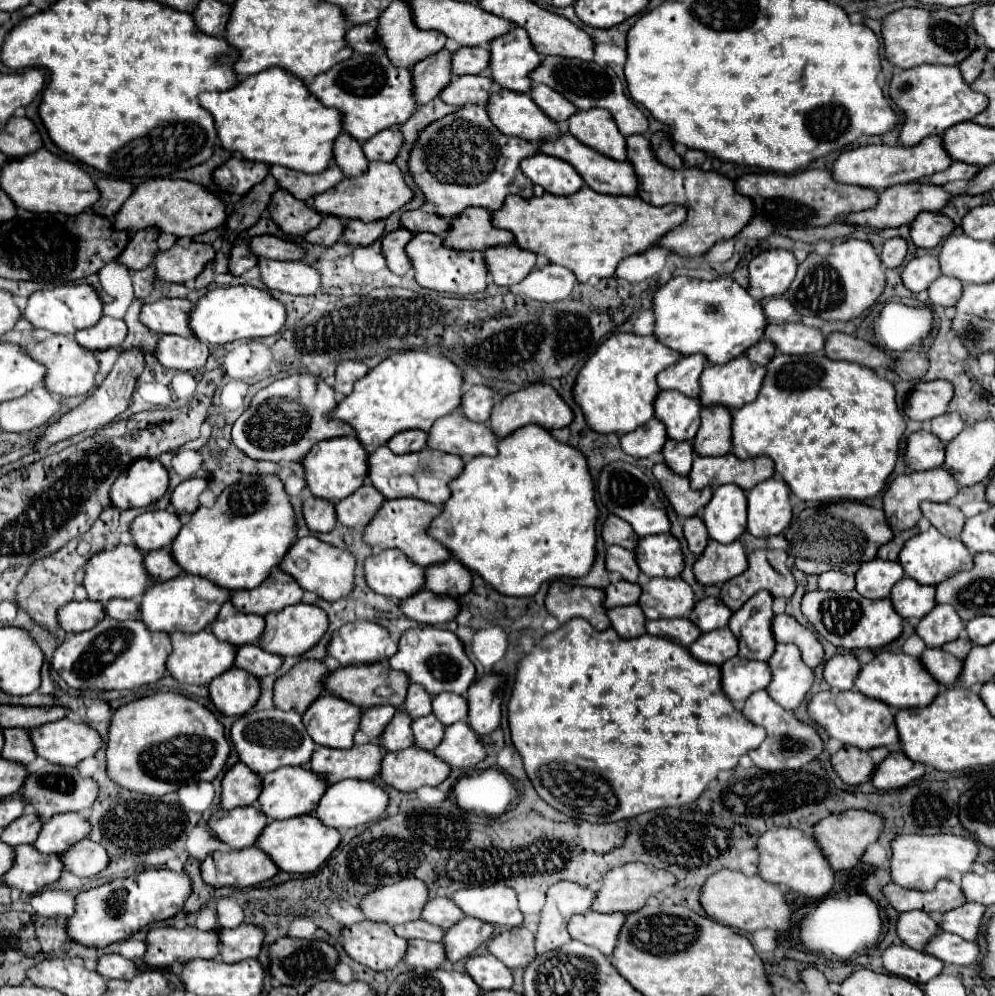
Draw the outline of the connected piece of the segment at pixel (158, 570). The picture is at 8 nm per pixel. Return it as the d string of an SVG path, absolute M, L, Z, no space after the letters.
M170 548L148 552L146 558L144 558L144 566L146 566L148 574L154 578L154 582L166 582L170 578L184 574L184 570L172 558Z

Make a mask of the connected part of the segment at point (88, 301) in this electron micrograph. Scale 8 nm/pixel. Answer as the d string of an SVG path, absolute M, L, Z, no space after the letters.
M70 284L58 286L54 290L38 290L28 298L28 306L22 312L22 318L28 320L34 328L48 330L52 334L74 336L78 330L88 328L102 318L102 300L88 284Z

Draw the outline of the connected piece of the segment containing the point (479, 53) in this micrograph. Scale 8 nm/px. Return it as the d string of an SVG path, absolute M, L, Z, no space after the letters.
M458 48L452 52L452 70L464 70L464 74L482 74L488 68L488 48Z

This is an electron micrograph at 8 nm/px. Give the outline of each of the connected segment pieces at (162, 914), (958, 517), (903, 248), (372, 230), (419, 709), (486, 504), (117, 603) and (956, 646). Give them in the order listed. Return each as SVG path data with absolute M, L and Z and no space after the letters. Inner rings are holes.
M144 870L132 878L118 878L104 886L80 892L76 898L76 912L68 920L68 934L84 946L104 948L136 934L152 922L176 916L188 896L192 894L192 880L186 872L172 870Z
M924 502L922 514L928 518L928 522L934 528L938 528L944 536L950 536L950 538L958 538L964 528L964 522L966 522L966 516L962 514L962 510L948 502L946 504Z
M890 238L882 246L880 260L886 268L898 268L904 262L906 252L908 252L908 244L904 238Z
M348 220L344 226L344 236L354 246L370 246L384 234L384 220L374 220L372 224L360 224L360 220Z
M410 684L408 696L406 696L406 702L404 702L404 710L412 718L428 716L432 712L432 696L420 684Z
M528 424L498 440L496 456L474 456L464 472L450 484L452 496L442 514L430 524L428 534L440 540L474 574L482 576L500 594L532 596L542 582L568 576L582 578L596 560L596 522L600 510L594 498L594 480L586 456L564 442L558 442L550 430Z
M110 600L106 604L106 614L116 620L140 618L140 602L138 600Z
M960 636L960 638L956 638L954 642L948 642L948 644L944 644L942 648L946 650L946 652L950 652L950 654L954 654L956 658L966 658L968 656L968 652L972 650L972 642L966 638L966 636Z

